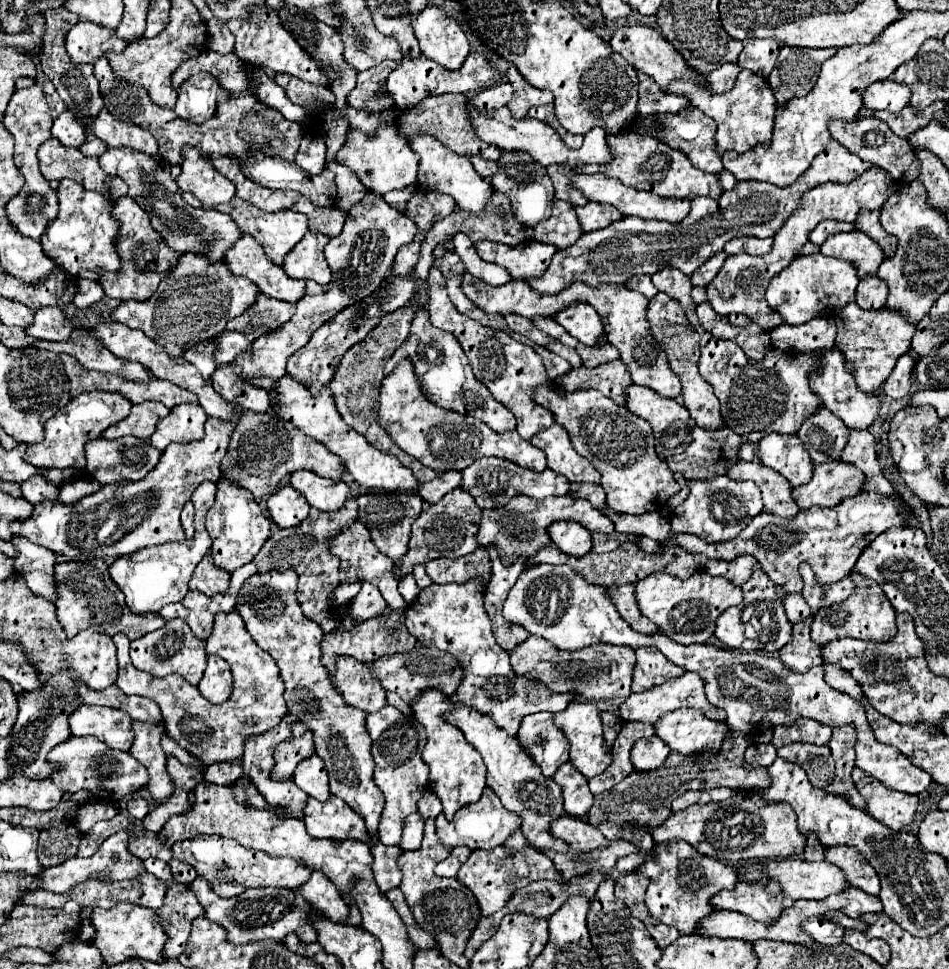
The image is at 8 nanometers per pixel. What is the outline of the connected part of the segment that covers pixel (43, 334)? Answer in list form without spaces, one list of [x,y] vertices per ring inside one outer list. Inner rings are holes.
[[[43,307],[35,313],[35,323],[25,329],[27,335],[45,341],[67,341],[75,327],[59,307]]]

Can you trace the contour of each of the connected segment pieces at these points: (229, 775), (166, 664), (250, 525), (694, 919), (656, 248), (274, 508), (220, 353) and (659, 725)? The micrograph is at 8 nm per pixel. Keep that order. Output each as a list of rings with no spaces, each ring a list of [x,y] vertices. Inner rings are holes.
[[[237,761],[237,763],[213,763],[205,769],[205,781],[213,783],[213,785],[233,785],[241,775],[243,775],[241,761]]]
[[[173,619],[167,621],[161,629],[143,635],[137,641],[131,641],[131,659],[137,669],[147,671],[155,677],[165,677],[167,673],[179,673],[191,685],[197,685],[205,671],[207,651],[205,651],[205,643],[193,635],[193,631],[183,619]]]
[[[225,477],[217,481],[217,497],[213,507],[207,513],[207,531],[213,539],[211,557],[217,567],[233,573],[235,569],[251,563],[255,555],[261,551],[263,543],[269,539],[269,519],[263,515],[261,507],[257,505],[251,491],[229,483]]]
[[[685,841],[679,843],[657,843],[653,847],[653,859],[647,859],[639,869],[639,875],[649,877],[649,887],[645,895],[645,903],[655,919],[665,925],[677,927],[681,933],[695,931],[699,919],[709,915],[715,907],[711,907],[709,899],[721,889],[733,889],[737,883],[737,873],[733,867],[701,855],[695,847]]]
[[[831,139],[809,169],[799,175],[797,183],[789,187],[775,187],[759,181],[741,181],[731,191],[725,191],[721,199],[699,197],[691,201],[691,213],[681,223],[667,221],[645,221],[637,217],[625,217],[611,223],[605,229],[583,233],[573,247],[557,251],[549,269],[537,277],[527,279],[527,283],[541,295],[557,295],[575,281],[583,281],[591,287],[601,283],[627,283],[633,275],[653,275],[663,265],[675,267],[685,275],[691,275],[705,261],[709,261],[721,247],[735,237],[773,237],[777,229],[785,223],[791,211],[797,209],[801,195],[821,183],[851,183],[857,175],[869,169],[857,155],[849,153],[841,143]]]
[[[285,485],[277,493],[273,493],[267,501],[269,515],[279,527],[297,527],[309,517],[309,503],[307,499],[297,493],[293,487]]]
[[[223,331],[221,335],[215,337],[215,345],[217,345],[217,363],[233,363],[233,359],[239,353],[251,351],[251,335],[241,335],[237,331]]]
[[[677,709],[655,723],[655,733],[671,751],[689,755],[703,749],[717,751],[727,733],[725,723],[707,719],[697,709]]]

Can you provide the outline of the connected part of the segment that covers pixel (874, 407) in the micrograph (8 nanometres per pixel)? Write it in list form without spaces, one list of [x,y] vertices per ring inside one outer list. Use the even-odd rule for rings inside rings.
[[[827,349],[821,353],[821,359],[819,359],[819,369],[817,373],[811,375],[811,389],[823,399],[823,405],[833,413],[837,415],[849,429],[867,429],[875,423],[877,415],[879,415],[879,409],[881,409],[881,399],[877,393],[865,393],[857,387],[853,375],[849,375],[845,371],[845,355],[837,349]]]

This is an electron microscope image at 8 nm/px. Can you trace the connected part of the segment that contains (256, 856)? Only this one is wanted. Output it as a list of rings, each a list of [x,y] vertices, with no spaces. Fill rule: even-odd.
[[[199,835],[195,839],[175,843],[171,849],[173,849],[173,859],[185,861],[191,867],[195,867],[199,877],[203,877],[203,867],[205,867],[207,883],[219,897],[235,897],[243,893],[247,887],[299,889],[305,881],[309,881],[311,875],[309,867],[301,867],[301,863],[293,863],[293,859],[277,859],[265,855],[263,851],[247,849],[233,839],[225,839],[217,835]]]

